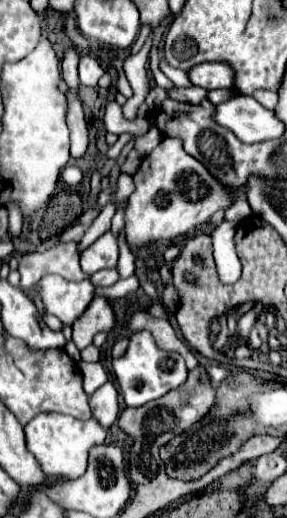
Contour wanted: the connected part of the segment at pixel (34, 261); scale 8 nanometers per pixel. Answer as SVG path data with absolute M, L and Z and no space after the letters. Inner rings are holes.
M76 243L56 245L42 253L24 253L18 259L18 263L20 263L18 273L20 273L22 289L30 289L34 283L38 283L38 279L42 279L42 275L50 275L50 273L70 281L88 279L78 265Z

